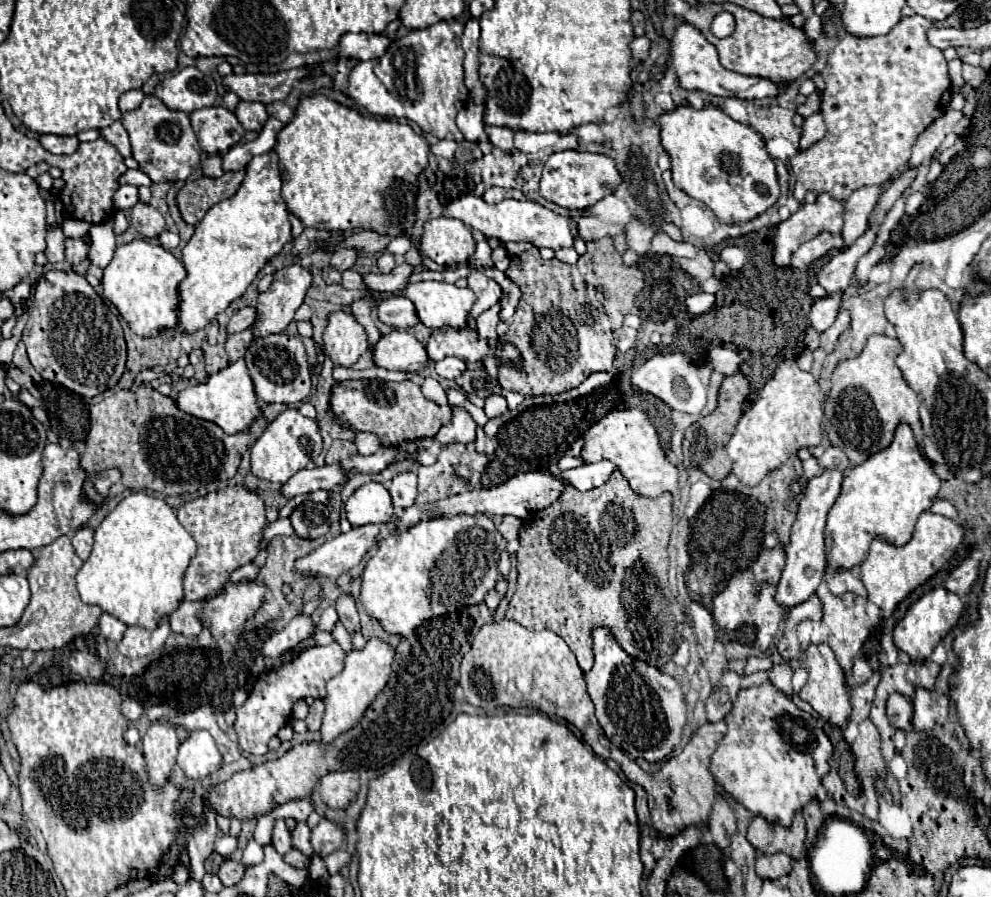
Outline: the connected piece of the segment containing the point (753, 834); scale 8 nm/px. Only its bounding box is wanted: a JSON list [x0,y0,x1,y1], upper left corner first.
[747,813,805,859]

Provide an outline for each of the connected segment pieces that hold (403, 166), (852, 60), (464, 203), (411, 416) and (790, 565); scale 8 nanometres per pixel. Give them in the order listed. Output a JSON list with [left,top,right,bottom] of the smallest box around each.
[[274,95,429,235],[791,15,951,199],[443,195,575,247],[329,379,451,445],[775,469,843,607]]

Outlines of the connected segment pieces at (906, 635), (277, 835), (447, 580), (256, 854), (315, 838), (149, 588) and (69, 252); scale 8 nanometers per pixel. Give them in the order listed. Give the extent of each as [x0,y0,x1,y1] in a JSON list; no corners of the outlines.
[[893,587,965,661],[271,819,291,857],[361,515,499,635],[241,841,263,865],[311,819,343,857],[77,491,195,629],[65,239,89,265]]

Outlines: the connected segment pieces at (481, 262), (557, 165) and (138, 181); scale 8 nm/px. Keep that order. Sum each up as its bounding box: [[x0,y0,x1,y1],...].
[[467,239,493,267],[541,151,621,209],[119,169,151,187]]

